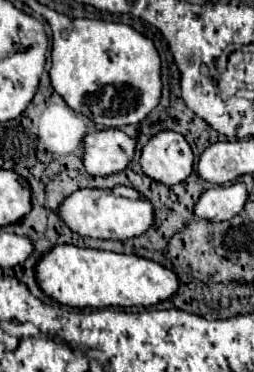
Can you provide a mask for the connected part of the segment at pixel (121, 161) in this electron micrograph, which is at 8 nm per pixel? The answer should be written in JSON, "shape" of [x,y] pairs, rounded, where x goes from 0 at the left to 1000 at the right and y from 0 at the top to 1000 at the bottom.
{"shape":[[[461,344],[335,366],[335,457],[358,473],[429,473],[492,457],[524,430],[539,382]]]}

